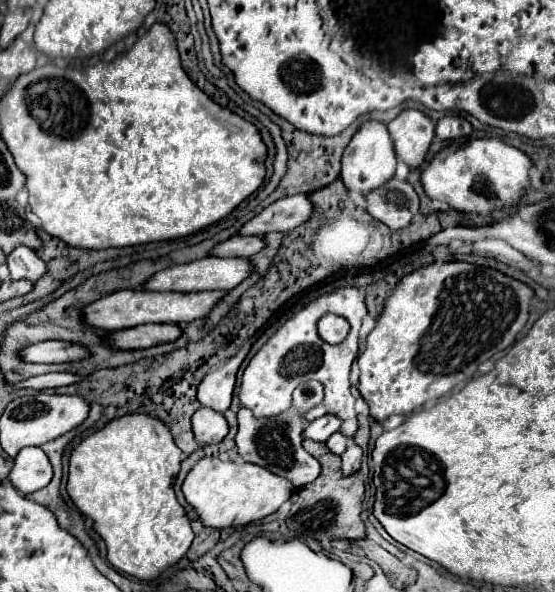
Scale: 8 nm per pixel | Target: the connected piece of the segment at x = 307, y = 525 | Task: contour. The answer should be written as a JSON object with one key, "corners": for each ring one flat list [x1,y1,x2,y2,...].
{"corners":[[309,438,303,440,303,448,321,462,321,474,315,482,299,488,291,496,291,518,287,518,287,526,295,534,311,534,321,542,331,542,337,538,359,540,365,538,365,524,361,520,361,502,363,502,363,482,359,474,343,476,341,472,341,456,333,454,325,442,313,442]]}

